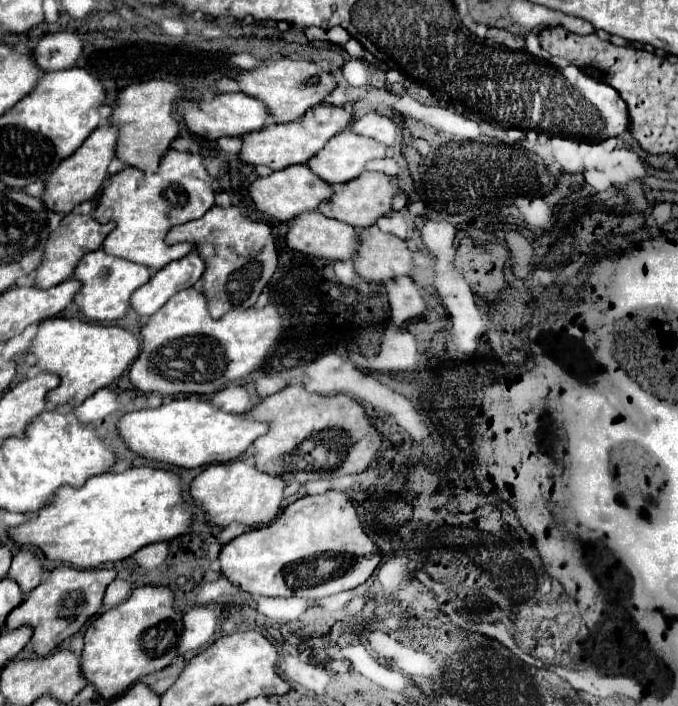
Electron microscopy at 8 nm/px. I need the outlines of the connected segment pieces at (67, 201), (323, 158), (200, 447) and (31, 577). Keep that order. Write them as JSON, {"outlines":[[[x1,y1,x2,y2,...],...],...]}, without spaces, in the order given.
{"outlines":[[[105,124,105,126,99,126,75,152,71,158,65,158,57,170,53,170,53,174,49,176,47,180,47,186,45,186,45,196,43,196,43,202,49,210,55,210,55,212,63,212,63,214,69,214,73,212,75,206,79,206,81,202,85,200,93,200,97,196,97,192,101,190,105,178,109,176,107,168,111,164,111,160,117,158,115,154,115,148,117,148,117,136,119,136,119,130,111,124]],[[345,130,345,134,331,138,329,144,309,160,309,168,329,184,345,184,363,174,367,170,367,162,385,156,387,146]],[[175,398,155,410,151,408,125,414,117,428,133,452,159,462,195,468,211,462,229,462,239,458,259,436,269,430,269,424,257,422,249,414,239,416,223,412,205,398]],[[19,550,13,558,9,576,13,580,17,580,17,584,21,586,23,594,29,594,43,578,45,578,45,568,41,564,41,558,29,550]]]}

